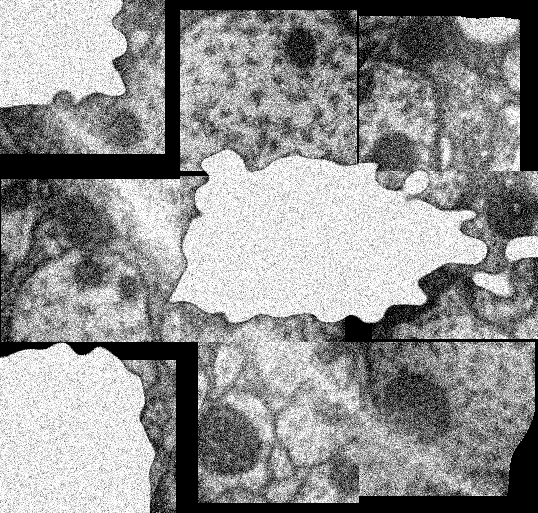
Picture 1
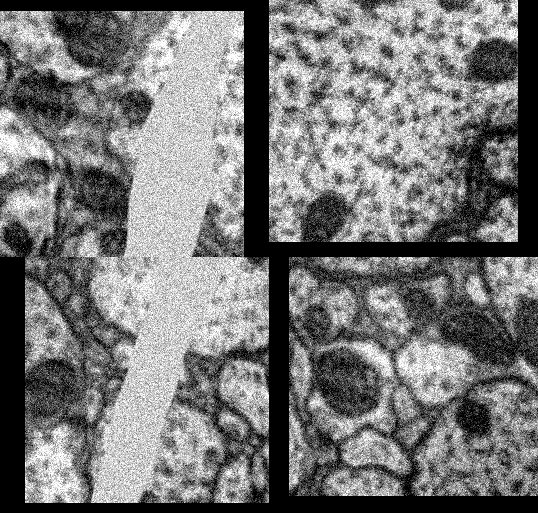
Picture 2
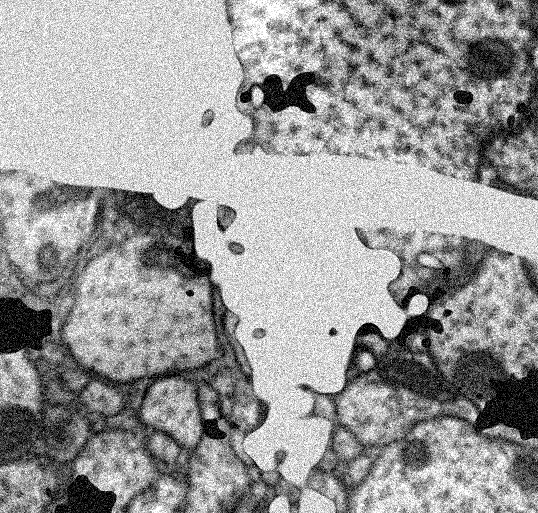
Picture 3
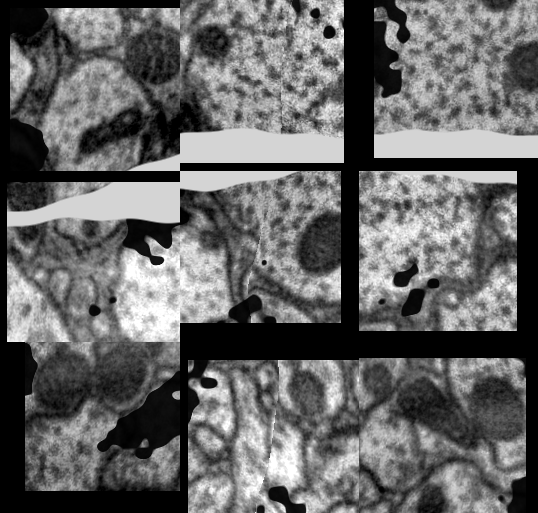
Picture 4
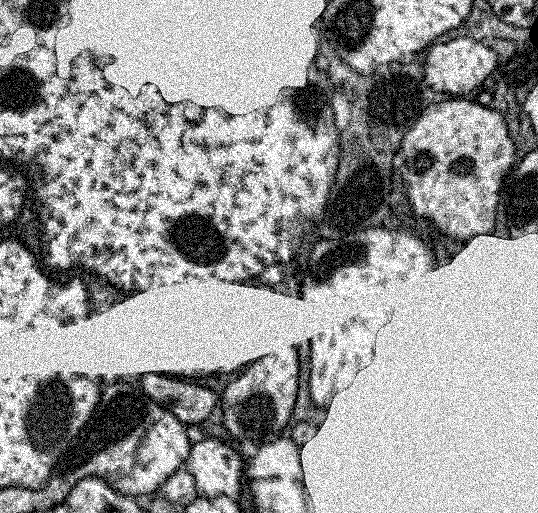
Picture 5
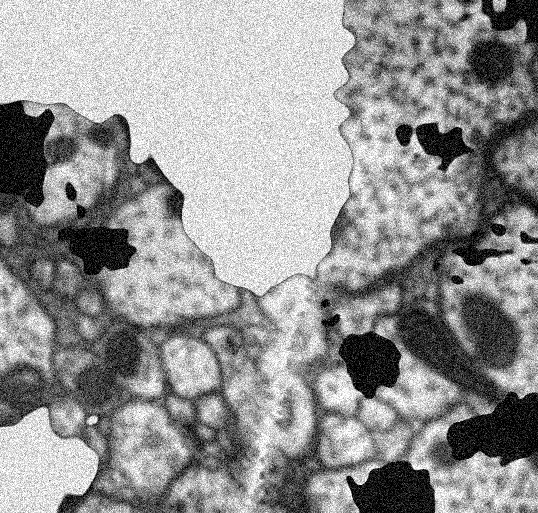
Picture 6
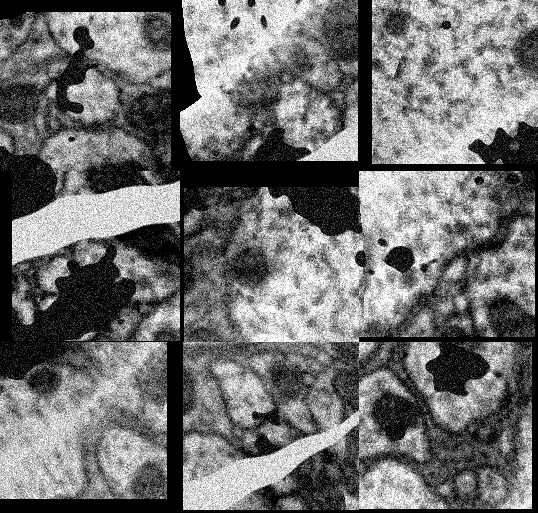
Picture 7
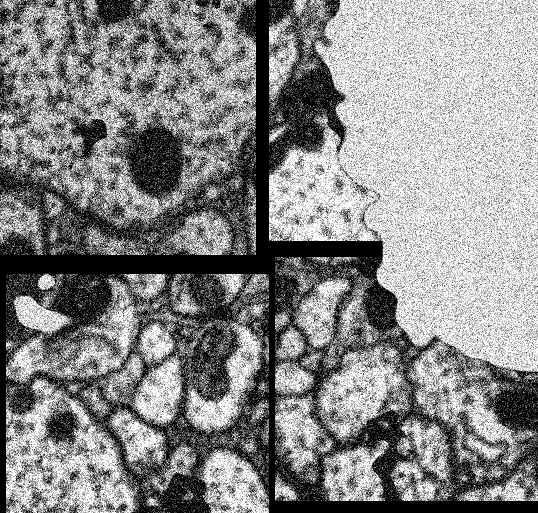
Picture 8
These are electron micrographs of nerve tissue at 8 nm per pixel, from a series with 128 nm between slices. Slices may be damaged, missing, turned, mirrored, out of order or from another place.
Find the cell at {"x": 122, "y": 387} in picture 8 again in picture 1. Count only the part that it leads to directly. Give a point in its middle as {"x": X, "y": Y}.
{"x": 279, "y": 467}

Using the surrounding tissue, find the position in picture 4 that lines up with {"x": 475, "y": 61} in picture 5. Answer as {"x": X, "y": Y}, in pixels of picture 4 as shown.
{"x": 78, "y": 14}

